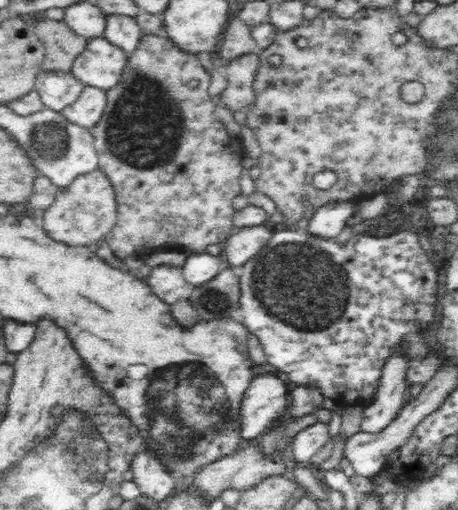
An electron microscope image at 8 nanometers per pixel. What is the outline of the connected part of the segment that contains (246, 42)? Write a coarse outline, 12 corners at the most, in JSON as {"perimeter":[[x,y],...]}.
{"perimeter":[[235,17],[225,28],[220,58],[261,54],[253,26]]}

